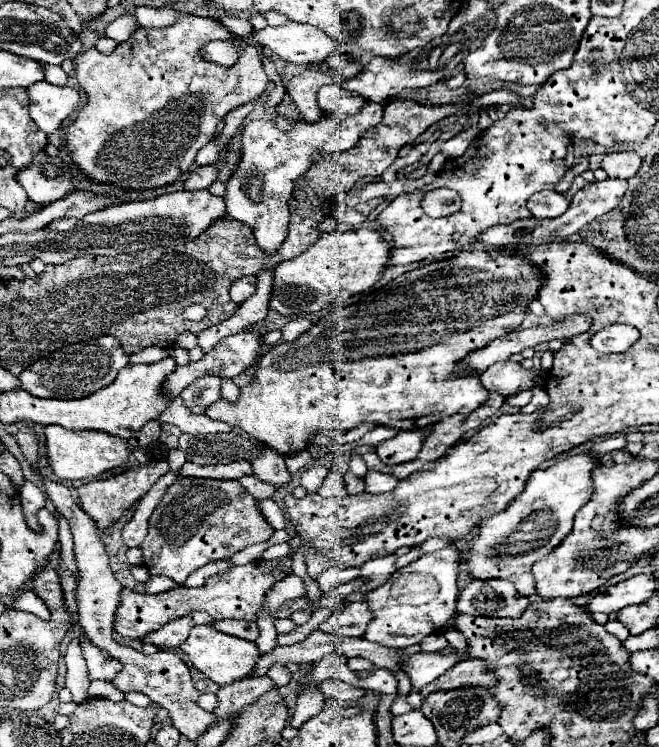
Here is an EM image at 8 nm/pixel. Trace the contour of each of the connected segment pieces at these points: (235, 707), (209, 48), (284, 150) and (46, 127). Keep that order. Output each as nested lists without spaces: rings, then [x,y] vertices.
[[[248,676],[232,684],[226,684],[216,694],[220,700],[220,706],[214,710],[214,714],[226,716],[226,712],[240,712],[244,706],[254,704],[262,694],[274,688],[278,686],[268,676]]]
[[[210,42],[210,44],[206,44],[206,48],[202,48],[202,56],[206,56],[206,60],[214,60],[222,66],[232,66],[238,58],[238,48],[230,42]]]
[[[366,100],[364,108],[360,112],[356,112],[354,116],[340,114],[336,118],[336,112],[324,112],[322,118],[316,120],[316,122],[294,122],[290,130],[280,130],[270,120],[254,120],[254,122],[250,122],[248,126],[244,126],[244,132],[242,132],[240,162],[238,162],[236,170],[232,172],[230,180],[226,182],[224,202],[226,202],[228,216],[234,218],[234,220],[240,220],[240,222],[246,222],[252,228],[260,248],[264,248],[266,252],[276,252],[280,248],[282,240],[286,238],[288,218],[290,218],[290,214],[288,214],[288,198],[290,198],[290,194],[294,190],[296,180],[304,172],[308,172],[308,168],[312,164],[316,164],[318,158],[322,158],[326,154],[334,154],[334,152],[348,152],[362,138],[362,134],[368,128],[374,128],[374,126],[380,124],[382,114],[384,114],[384,106],[382,104]]]
[[[40,80],[28,88],[30,116],[36,126],[46,134],[52,134],[80,104],[82,94],[70,86],[54,86]]]

